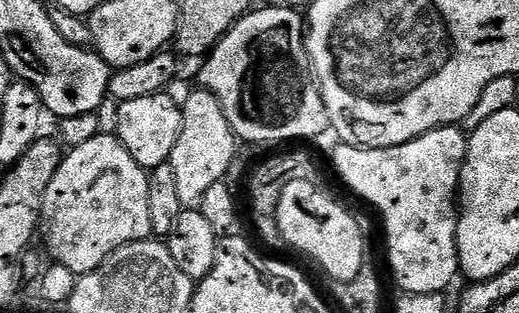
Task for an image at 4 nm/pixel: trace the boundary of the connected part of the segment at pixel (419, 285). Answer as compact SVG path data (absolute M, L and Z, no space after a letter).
M443 125L409 143L384 149L361 149L357 145L336 144L335 169L339 177L359 197L379 208L387 232L387 261L403 293L443 293L460 276L457 255L459 211L459 170L465 163L468 134L454 125Z

